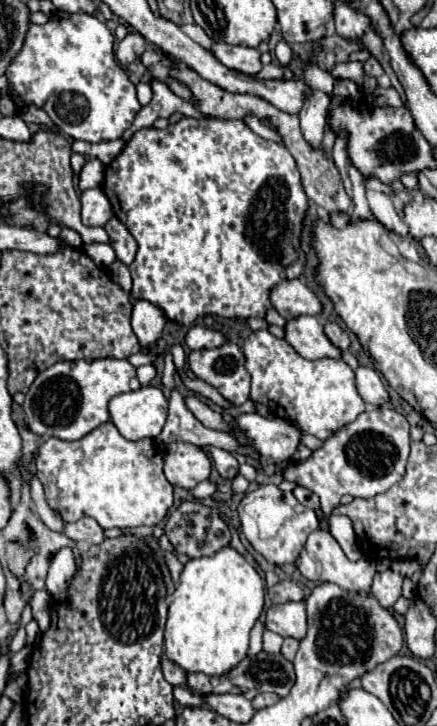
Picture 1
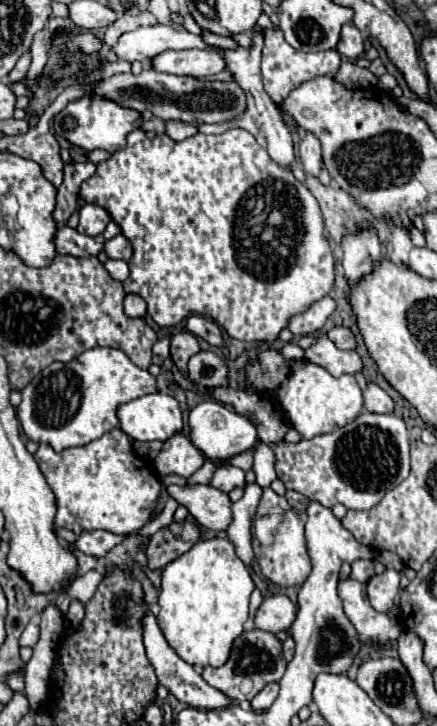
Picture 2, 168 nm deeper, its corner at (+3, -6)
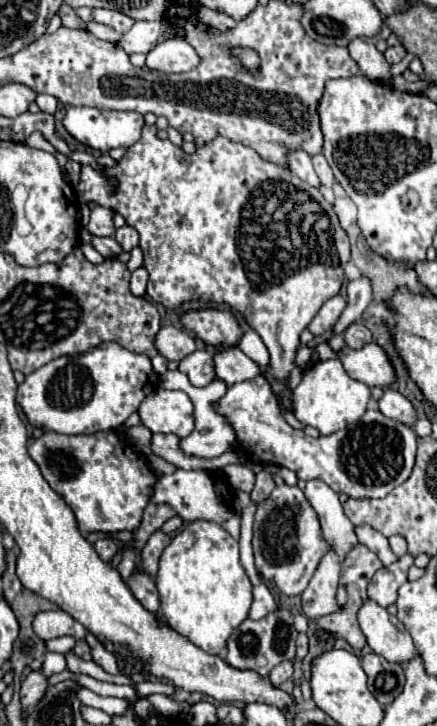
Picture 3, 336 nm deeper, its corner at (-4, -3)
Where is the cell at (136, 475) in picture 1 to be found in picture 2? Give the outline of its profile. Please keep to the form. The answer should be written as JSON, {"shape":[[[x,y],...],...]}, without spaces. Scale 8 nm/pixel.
{"shape":[[[114,428],[98,440],[54,452],[50,444],[40,444],[34,460],[56,496],[56,528],[68,528],[74,534],[82,530],[108,530],[114,534],[136,534],[154,516],[162,492],[154,466],[132,450],[130,440],[120,428]]]}

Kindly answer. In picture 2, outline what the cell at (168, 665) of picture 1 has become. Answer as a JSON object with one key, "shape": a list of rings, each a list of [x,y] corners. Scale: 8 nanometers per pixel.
{"shape":[[[146,614],[146,618],[142,620],[144,624],[144,646],[146,646],[146,656],[150,660],[150,664],[154,666],[156,670],[156,676],[158,676],[158,682],[162,686],[166,686],[180,702],[186,702],[188,706],[194,706],[194,708],[204,708],[204,710],[226,710],[232,706],[232,700],[222,694],[220,690],[214,690],[212,686],[208,686],[202,676],[186,662],[182,662],[182,658],[178,658],[178,654],[168,646],[166,638],[162,636],[158,624],[156,624],[156,618],[154,614]]]}

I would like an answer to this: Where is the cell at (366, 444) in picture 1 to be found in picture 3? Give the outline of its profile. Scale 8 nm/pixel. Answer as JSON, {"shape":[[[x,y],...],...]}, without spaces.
{"shape":[[[259,375],[251,381],[243,381],[243,383],[235,383],[227,389],[227,393],[213,403],[215,411],[223,417],[227,417],[229,425],[233,427],[235,435],[237,435],[237,447],[239,451],[243,451],[245,455],[249,455],[251,461],[255,463],[265,463],[265,465],[275,465],[275,467],[287,467],[291,471],[297,473],[299,479],[309,481],[309,479],[321,479],[325,481],[333,491],[337,493],[347,493],[349,497],[361,499],[361,497],[385,497],[391,489],[395,489],[397,485],[405,483],[413,471],[415,465],[415,453],[417,453],[417,435],[411,427],[405,427],[403,423],[397,423],[389,417],[385,417],[381,411],[365,411],[365,415],[347,425],[345,429],[327,435],[327,437],[307,437],[303,431],[293,429],[285,419],[283,413],[279,409],[277,397],[273,395],[269,381]]]}

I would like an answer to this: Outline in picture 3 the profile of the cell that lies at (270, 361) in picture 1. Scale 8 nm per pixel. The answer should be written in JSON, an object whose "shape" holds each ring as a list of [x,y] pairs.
{"shape":[[[339,359],[319,361],[305,371],[301,383],[295,387],[293,413],[303,425],[319,429],[321,435],[331,435],[335,431],[345,429],[349,423],[355,423],[357,419],[361,419],[369,399],[371,399],[369,387],[365,387],[365,383],[357,379],[351,379]]]}

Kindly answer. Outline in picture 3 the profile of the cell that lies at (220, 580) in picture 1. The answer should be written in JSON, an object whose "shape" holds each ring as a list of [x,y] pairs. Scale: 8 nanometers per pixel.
{"shape":[[[203,519],[191,521],[165,547],[159,559],[159,573],[155,577],[155,583],[161,601],[159,613],[163,613],[167,625],[171,625],[177,633],[187,637],[205,653],[225,657],[225,643],[233,633],[233,629],[247,619],[251,603],[251,583],[239,561],[239,543],[219,523]]]}

